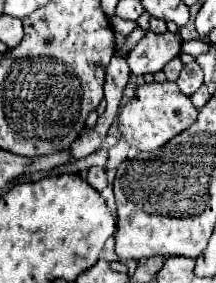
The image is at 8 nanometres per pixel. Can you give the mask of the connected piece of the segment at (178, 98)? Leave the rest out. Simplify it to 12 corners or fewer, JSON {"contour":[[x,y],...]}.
{"contour":[[142,83],[118,129],[154,151],[198,117],[176,83]]}

